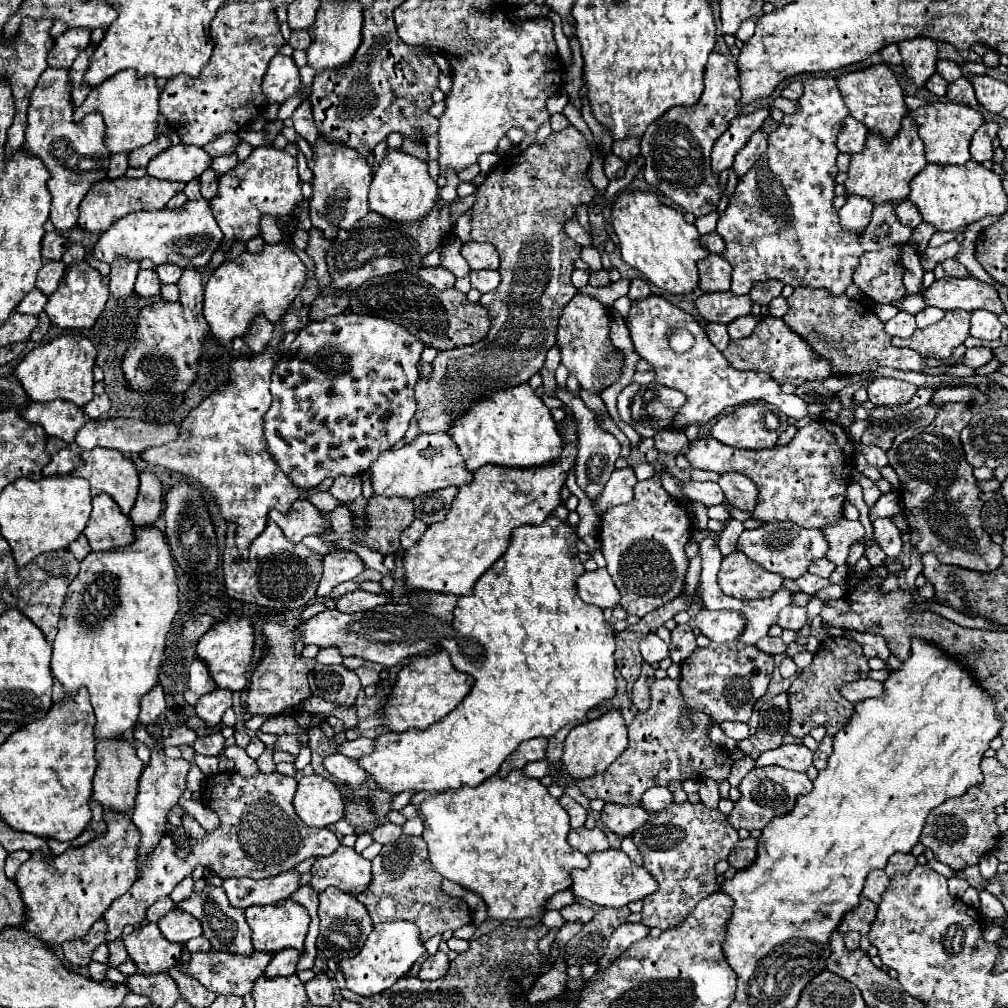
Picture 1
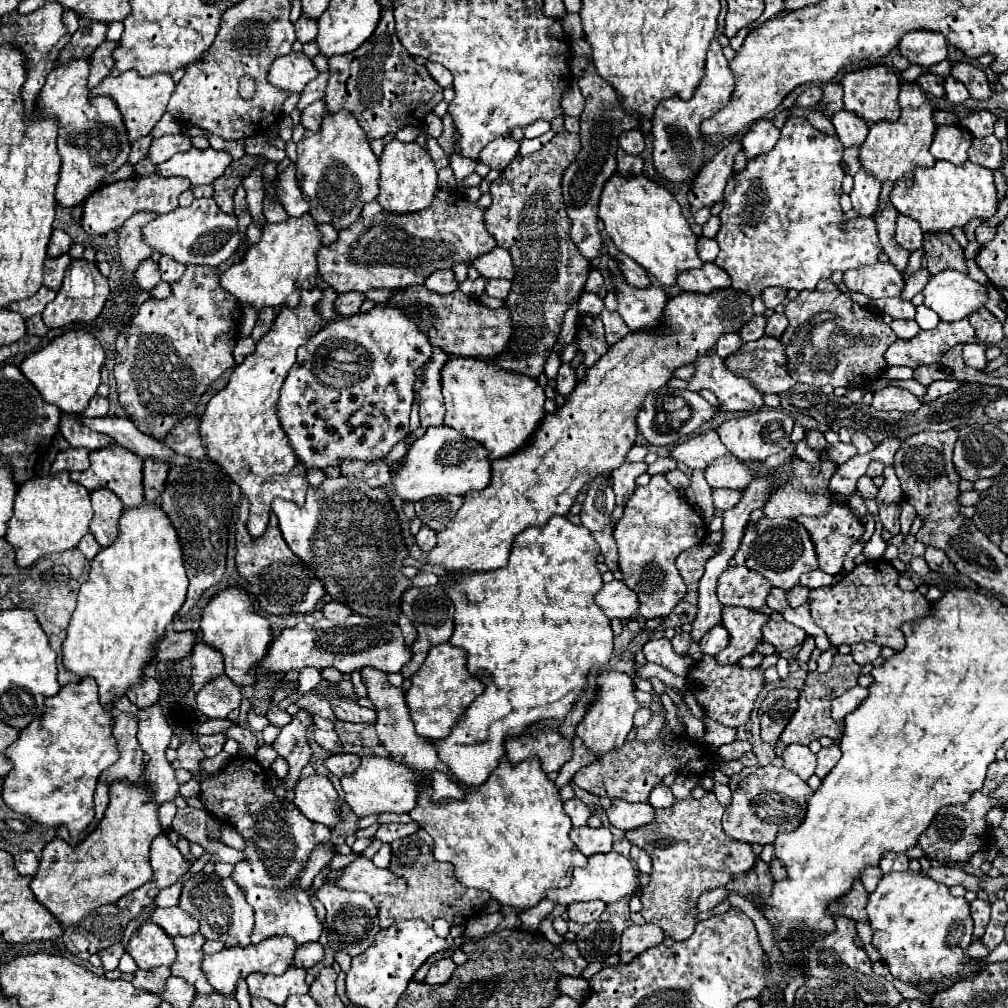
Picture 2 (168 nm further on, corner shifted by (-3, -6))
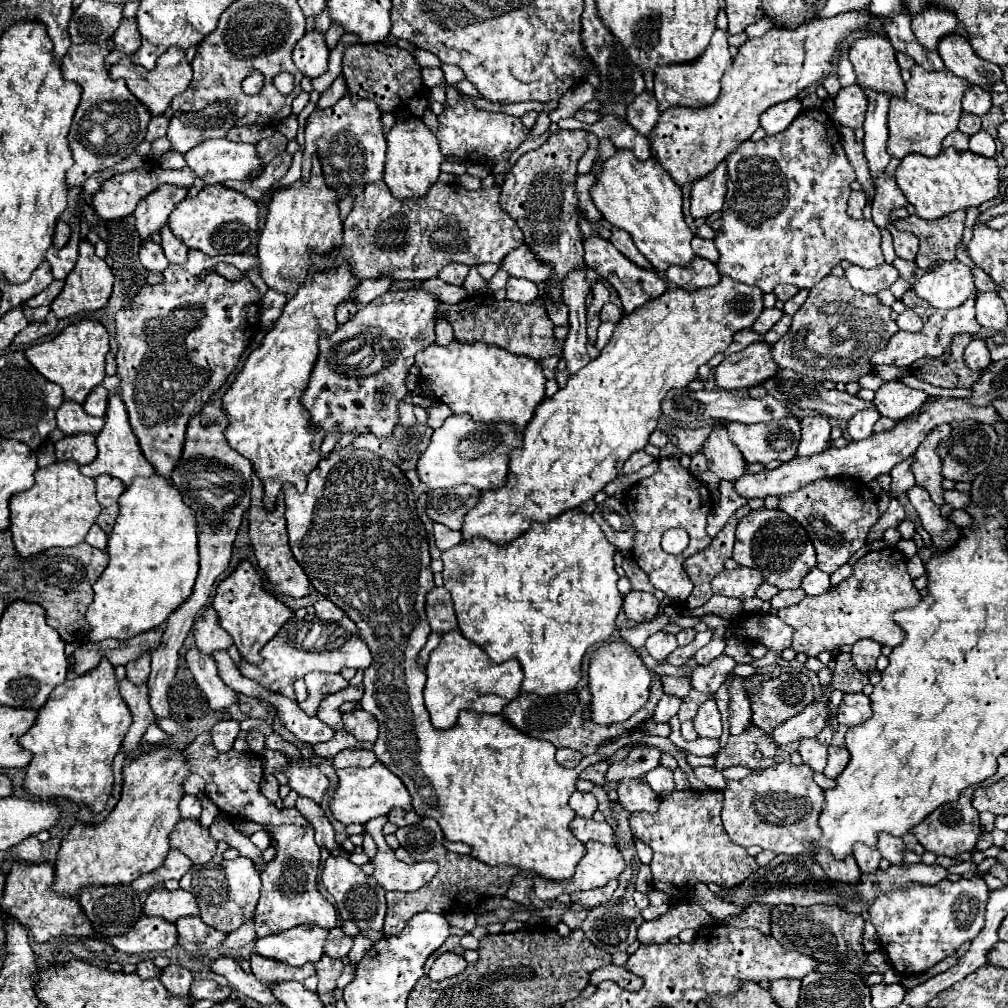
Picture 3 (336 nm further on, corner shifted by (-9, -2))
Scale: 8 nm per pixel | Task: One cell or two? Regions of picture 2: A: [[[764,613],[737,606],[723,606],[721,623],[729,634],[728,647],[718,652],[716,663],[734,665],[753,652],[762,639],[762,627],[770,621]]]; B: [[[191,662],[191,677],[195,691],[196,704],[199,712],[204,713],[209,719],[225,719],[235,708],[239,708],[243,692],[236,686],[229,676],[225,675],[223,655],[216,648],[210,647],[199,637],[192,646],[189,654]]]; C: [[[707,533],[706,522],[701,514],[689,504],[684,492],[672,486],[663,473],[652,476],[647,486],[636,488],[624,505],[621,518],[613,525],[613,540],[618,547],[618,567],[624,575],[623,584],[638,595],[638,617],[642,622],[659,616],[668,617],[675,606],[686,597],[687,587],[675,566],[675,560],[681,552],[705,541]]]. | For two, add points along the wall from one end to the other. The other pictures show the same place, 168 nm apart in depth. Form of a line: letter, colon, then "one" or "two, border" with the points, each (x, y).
A: one
B: two, border (224, 675), (216, 675), (195, 693)
C: one

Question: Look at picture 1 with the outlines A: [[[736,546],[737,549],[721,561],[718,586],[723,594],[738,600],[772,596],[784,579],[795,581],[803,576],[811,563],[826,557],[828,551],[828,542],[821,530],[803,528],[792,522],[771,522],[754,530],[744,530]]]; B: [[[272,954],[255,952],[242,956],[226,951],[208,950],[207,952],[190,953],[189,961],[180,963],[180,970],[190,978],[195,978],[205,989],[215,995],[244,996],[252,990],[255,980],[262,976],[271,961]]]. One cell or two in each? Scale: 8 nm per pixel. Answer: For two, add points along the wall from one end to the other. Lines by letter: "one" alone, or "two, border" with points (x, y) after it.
A: two, border (736, 550), (742, 551), (751, 560), (756, 561), (766, 569), (775, 571), (784, 578)
B: one

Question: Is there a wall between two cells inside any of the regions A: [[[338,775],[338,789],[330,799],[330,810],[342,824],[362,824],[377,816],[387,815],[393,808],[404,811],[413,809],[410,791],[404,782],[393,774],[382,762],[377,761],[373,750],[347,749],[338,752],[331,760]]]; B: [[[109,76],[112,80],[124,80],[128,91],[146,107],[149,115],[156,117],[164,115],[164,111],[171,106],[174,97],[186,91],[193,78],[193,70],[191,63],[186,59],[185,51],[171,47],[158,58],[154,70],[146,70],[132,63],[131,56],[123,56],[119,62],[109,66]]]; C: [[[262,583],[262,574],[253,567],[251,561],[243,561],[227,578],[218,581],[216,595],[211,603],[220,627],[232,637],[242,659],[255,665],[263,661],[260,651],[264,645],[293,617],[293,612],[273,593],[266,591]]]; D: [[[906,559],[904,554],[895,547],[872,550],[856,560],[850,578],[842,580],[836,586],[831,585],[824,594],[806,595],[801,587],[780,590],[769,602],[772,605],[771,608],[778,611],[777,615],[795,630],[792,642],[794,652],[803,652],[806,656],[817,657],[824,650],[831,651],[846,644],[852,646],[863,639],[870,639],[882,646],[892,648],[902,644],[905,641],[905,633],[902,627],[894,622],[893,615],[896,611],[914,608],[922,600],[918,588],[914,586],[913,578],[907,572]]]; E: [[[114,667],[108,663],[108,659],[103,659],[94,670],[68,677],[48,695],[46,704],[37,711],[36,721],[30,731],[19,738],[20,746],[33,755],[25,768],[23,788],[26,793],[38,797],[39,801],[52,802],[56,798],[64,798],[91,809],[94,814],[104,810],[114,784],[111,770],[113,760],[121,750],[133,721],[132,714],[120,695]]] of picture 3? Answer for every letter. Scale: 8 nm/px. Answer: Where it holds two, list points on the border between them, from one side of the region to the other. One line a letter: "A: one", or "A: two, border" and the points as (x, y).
A: two, border (376, 760), (368, 767), (349, 766), (336, 770)
B: one
C: one
D: two, border (807, 595), (796, 603), (777, 610)
E: one

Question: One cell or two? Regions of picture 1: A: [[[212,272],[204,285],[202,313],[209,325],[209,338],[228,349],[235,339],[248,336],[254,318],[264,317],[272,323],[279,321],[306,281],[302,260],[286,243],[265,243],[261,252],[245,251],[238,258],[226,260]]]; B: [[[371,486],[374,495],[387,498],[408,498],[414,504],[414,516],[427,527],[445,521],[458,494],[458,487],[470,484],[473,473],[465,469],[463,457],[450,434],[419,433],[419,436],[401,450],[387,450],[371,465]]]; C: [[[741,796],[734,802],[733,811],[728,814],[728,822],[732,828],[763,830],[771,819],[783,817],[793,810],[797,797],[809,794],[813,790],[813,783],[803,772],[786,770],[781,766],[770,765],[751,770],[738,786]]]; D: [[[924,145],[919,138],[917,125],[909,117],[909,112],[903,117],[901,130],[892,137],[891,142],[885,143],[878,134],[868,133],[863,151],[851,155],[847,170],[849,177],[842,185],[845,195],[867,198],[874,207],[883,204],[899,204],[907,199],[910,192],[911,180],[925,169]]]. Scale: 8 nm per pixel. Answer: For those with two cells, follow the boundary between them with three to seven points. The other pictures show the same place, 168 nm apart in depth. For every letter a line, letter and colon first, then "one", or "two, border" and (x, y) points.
A: one
B: two, border (457, 487), (447, 486), (434, 489), (411, 499)
C: one
D: one

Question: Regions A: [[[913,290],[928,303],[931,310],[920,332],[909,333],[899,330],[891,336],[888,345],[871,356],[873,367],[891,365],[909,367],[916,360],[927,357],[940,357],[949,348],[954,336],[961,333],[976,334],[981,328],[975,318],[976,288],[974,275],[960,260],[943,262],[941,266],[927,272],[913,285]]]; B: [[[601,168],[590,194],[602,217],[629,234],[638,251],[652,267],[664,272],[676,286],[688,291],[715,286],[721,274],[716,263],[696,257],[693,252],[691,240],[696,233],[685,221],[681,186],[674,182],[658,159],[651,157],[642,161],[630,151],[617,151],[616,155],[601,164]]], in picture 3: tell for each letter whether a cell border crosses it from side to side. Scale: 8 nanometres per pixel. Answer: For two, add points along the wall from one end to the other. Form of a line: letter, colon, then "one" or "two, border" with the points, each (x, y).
A: two, border (975, 295), (973, 294), (958, 307), (950, 310), (940, 310), (938, 308), (931, 310)
B: two, border (695, 256), (688, 264), (674, 264), (665, 273)

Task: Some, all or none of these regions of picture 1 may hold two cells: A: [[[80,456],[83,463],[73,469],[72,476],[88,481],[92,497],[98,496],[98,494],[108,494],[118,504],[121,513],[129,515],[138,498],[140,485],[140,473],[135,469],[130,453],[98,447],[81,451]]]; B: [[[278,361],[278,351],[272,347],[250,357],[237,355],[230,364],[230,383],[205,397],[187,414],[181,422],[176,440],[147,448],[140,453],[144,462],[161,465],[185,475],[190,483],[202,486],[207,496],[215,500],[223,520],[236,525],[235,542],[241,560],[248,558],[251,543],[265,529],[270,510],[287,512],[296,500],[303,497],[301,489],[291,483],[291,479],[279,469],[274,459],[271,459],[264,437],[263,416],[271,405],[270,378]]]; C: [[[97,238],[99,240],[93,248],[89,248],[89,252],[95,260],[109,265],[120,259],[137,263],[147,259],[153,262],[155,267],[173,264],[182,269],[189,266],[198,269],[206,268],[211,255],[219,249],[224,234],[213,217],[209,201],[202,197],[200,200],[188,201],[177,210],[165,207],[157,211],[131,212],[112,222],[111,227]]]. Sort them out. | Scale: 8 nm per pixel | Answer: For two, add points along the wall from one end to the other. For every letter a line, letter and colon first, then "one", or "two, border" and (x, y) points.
A: one
B: one
C: one

